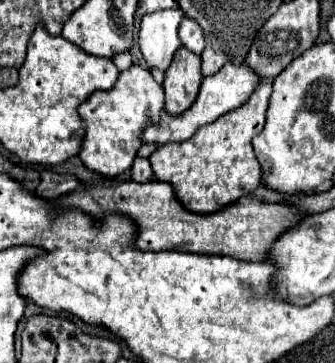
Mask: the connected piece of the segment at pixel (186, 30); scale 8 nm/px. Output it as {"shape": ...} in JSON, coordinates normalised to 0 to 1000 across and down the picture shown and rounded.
{"shape":[[[549,47],[543,69],[537,69],[537,113],[549,129],[561,129],[579,146],[603,146],[609,140],[609,96],[597,69],[585,69],[585,58],[567,58],[567,47]]]}

